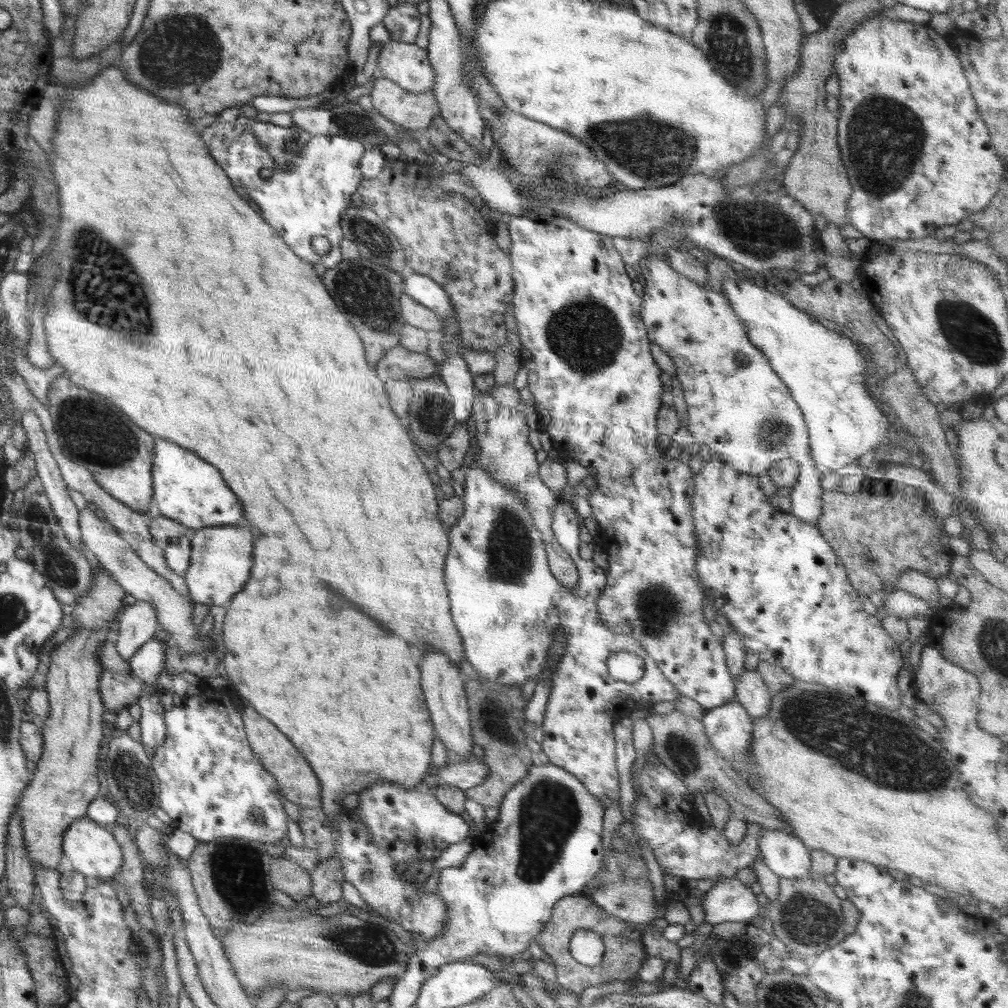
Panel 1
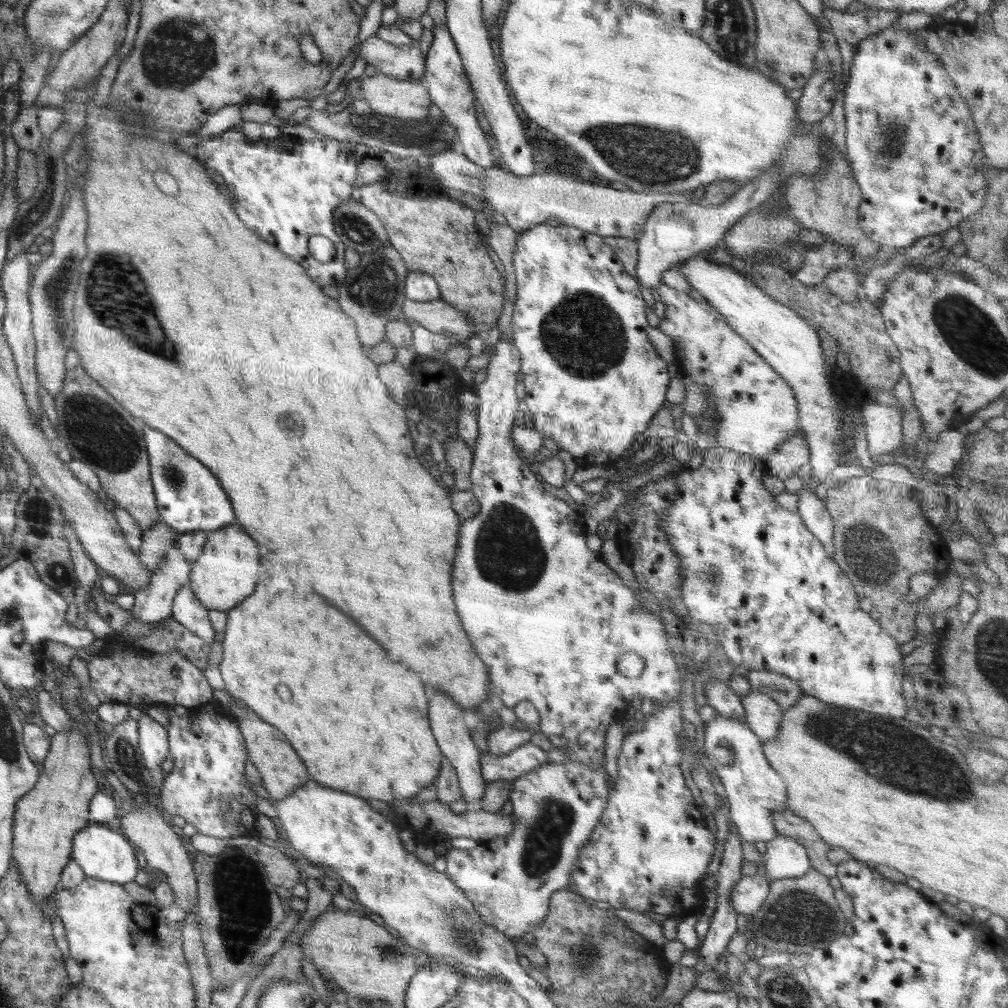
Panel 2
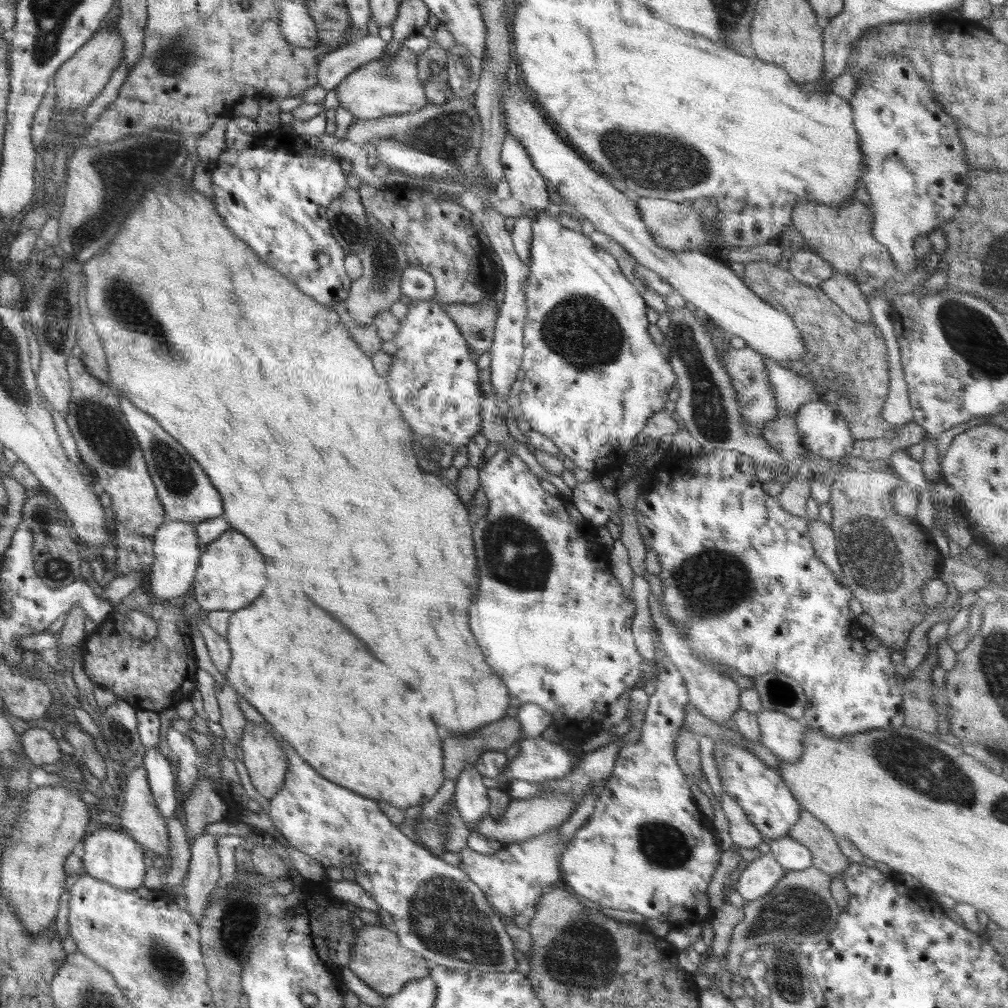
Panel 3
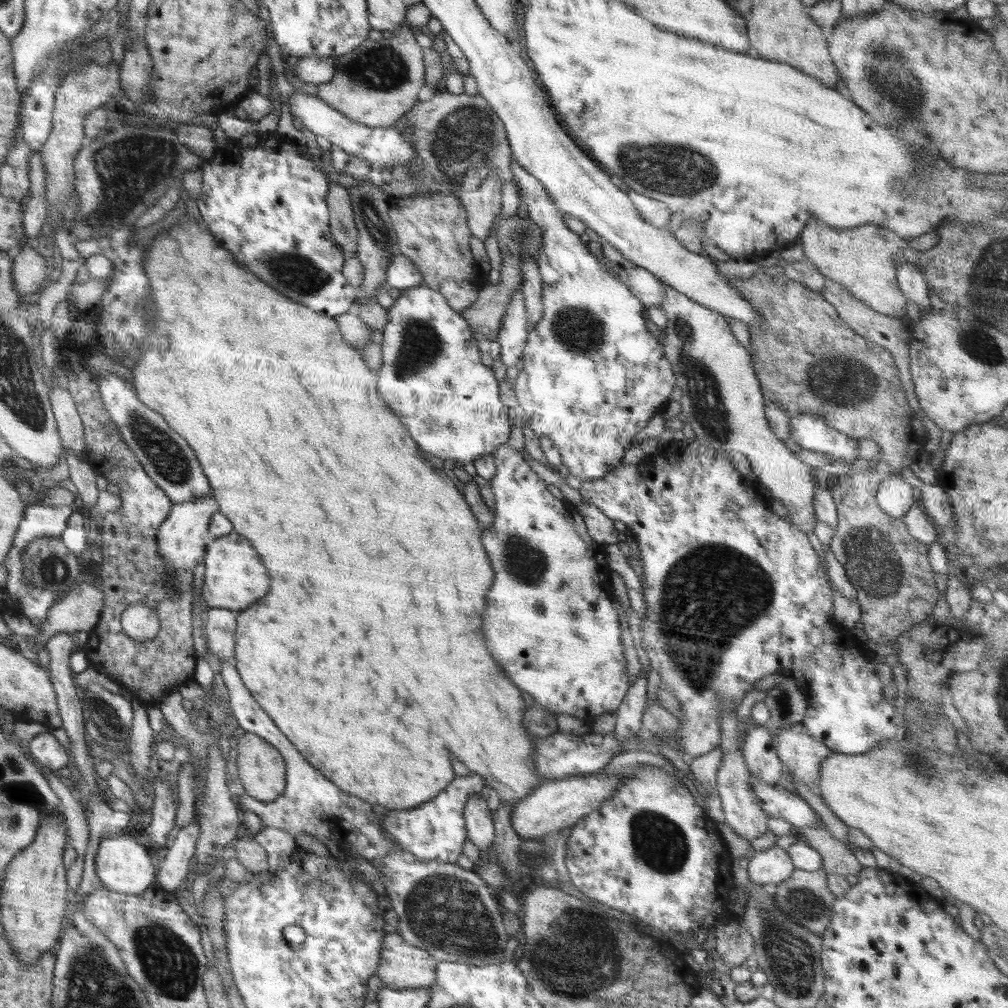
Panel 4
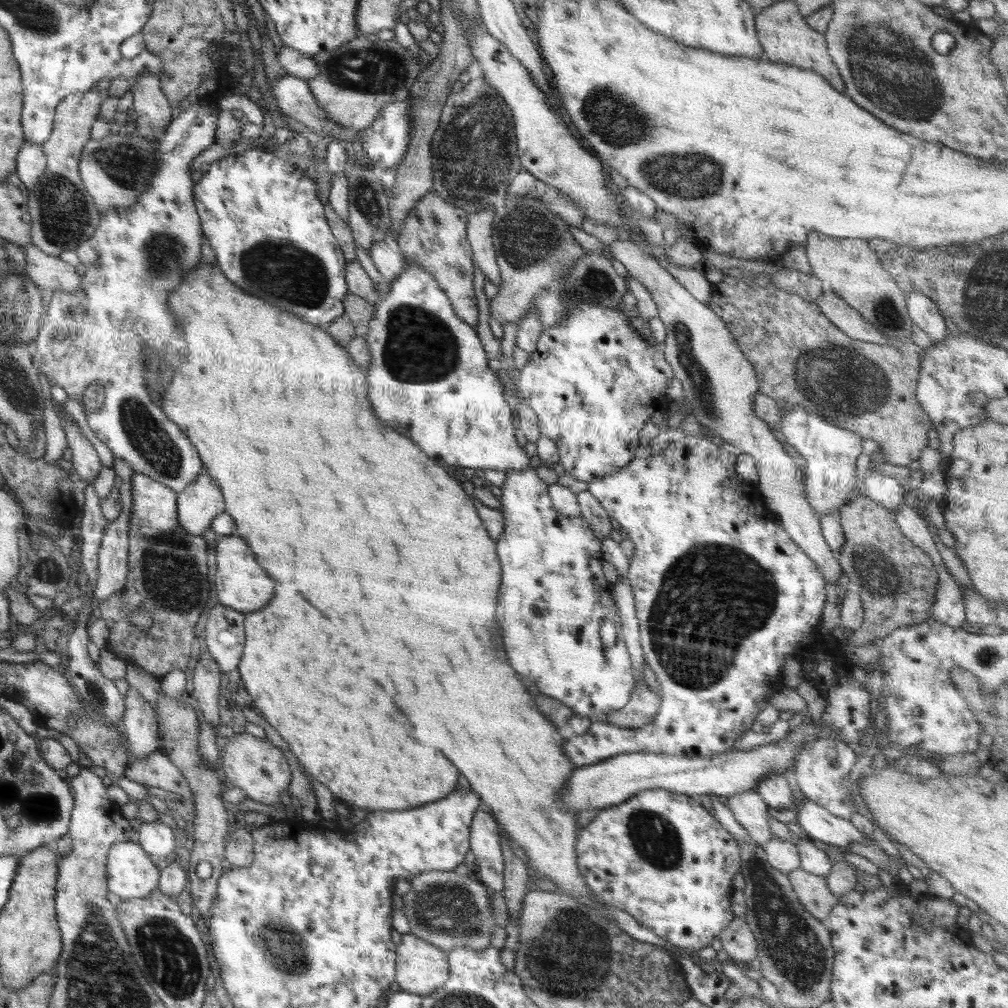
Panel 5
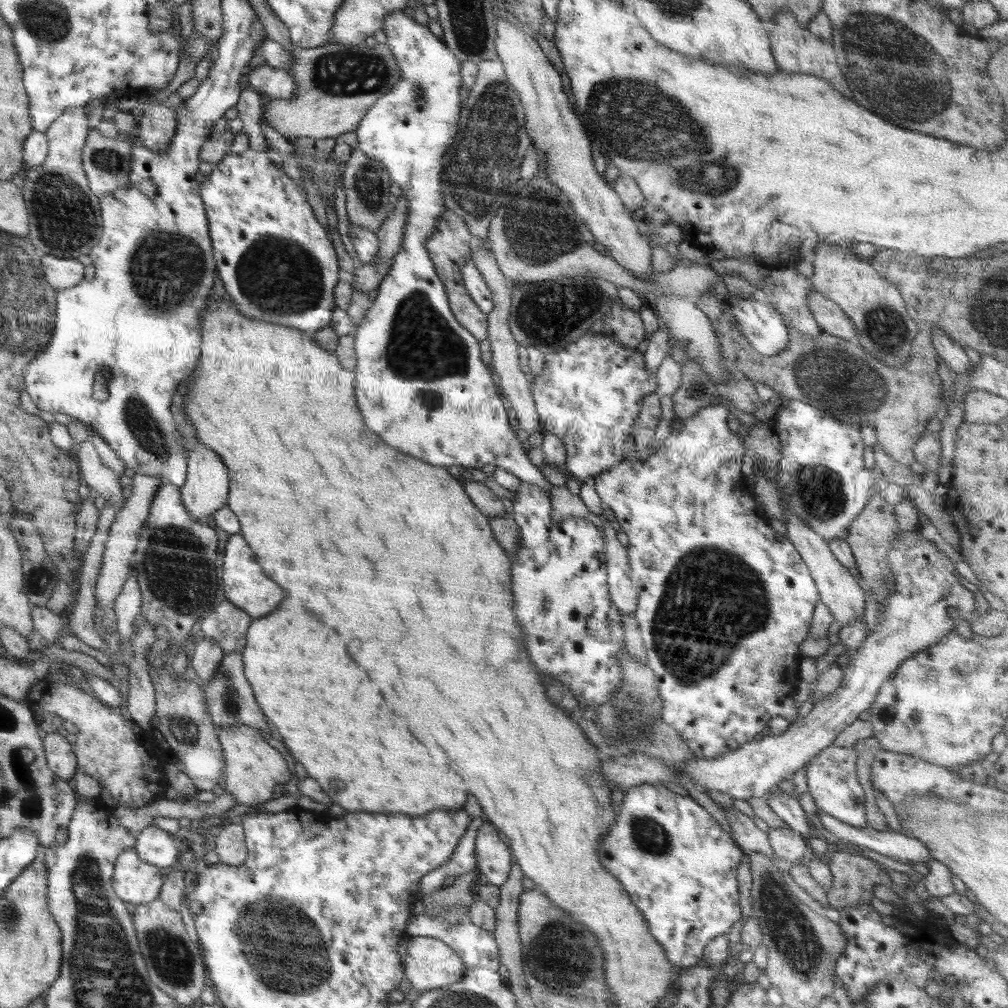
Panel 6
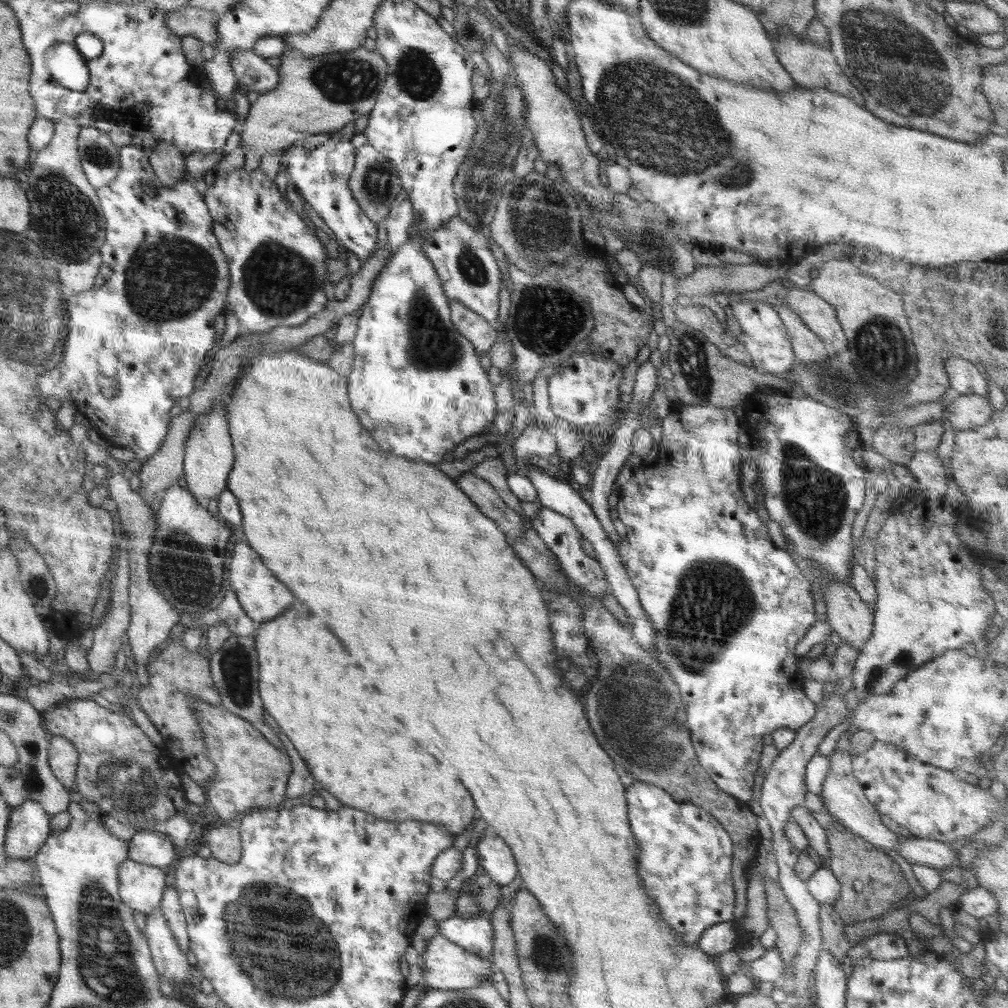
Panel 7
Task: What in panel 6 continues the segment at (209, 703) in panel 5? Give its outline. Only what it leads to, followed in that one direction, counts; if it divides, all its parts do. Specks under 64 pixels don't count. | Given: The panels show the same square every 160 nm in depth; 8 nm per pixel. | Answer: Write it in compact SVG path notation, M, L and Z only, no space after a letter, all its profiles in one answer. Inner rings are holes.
M201 637L196 643L194 658L192 658L192 668L196 671L196 676L201 678L202 682L210 682L216 674L223 655L224 652L217 640Z

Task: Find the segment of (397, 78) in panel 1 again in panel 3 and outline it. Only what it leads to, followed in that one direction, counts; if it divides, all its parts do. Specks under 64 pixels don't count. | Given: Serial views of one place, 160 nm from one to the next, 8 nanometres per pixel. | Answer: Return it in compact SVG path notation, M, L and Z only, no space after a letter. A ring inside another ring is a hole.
M366 35L364 38L351 42L348 46L340 47L329 52L318 63L318 85L330 91L347 78L358 67L365 63L380 59L388 43L380 35Z

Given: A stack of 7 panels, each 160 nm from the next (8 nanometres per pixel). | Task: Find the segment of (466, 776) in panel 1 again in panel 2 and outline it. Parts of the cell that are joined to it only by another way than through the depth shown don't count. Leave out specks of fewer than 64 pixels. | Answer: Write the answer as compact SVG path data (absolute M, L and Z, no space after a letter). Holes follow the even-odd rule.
M530 741L502 756L481 755L481 773L486 783L514 781L548 762L546 751Z

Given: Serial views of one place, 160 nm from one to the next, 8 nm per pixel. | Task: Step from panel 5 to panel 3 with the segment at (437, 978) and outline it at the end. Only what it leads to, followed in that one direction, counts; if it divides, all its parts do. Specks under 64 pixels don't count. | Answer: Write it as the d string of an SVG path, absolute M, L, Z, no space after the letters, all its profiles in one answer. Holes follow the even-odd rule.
M365 924L355 936L349 969L372 990L382 996L398 994L406 983L429 976L434 962L403 947L398 935L389 927Z

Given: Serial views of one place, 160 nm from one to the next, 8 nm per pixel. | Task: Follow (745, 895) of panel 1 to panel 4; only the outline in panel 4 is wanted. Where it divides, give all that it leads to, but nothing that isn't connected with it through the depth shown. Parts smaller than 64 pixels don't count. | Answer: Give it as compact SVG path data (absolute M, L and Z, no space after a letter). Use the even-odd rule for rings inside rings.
M774 846L754 853L748 862L748 878L752 884L772 884L786 880L795 866L784 848Z

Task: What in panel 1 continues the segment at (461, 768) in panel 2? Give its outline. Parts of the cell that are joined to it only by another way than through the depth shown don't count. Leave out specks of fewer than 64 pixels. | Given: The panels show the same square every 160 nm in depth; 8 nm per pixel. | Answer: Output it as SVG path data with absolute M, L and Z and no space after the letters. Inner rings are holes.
M426 652L422 656L422 690L426 696L426 704L434 722L436 737L440 738L446 750L456 752L460 756L471 756L473 738L469 717L469 704L465 693L465 678L461 670L446 660L438 652Z

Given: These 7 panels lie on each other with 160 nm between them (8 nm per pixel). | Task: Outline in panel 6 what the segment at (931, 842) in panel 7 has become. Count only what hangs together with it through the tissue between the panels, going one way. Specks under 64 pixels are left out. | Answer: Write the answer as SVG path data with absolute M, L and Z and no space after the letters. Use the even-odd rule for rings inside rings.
M819 811L819 815L822 826L840 840L870 848L903 863L926 862L932 859L929 856L929 848L912 835L891 829L878 831L871 827L856 828L836 820L825 812Z

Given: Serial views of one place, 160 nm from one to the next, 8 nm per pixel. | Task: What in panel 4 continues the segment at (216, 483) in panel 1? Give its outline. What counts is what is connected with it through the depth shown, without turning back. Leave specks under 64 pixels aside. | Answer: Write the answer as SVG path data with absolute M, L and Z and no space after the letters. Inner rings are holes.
M110 373L98 377L101 397L108 408L124 442L137 455L137 461L149 473L149 477L161 488L173 503L192 502L195 498L211 494L211 488L194 449L170 425L149 406L142 404L133 384Z

